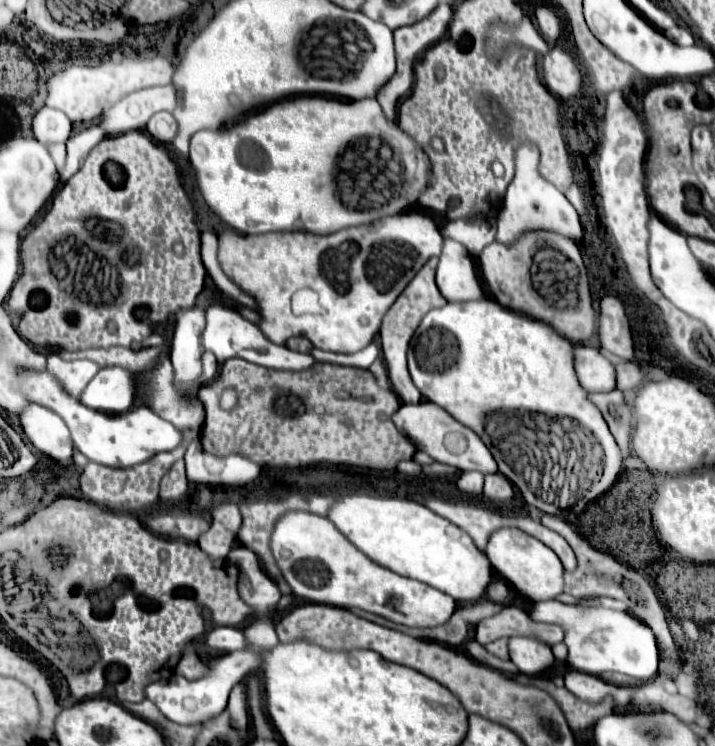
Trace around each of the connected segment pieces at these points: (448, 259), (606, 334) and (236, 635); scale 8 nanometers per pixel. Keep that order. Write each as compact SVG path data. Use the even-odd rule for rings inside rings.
M444 242L440 264L436 270L436 284L448 302L464 302L484 298L482 284L476 278L474 264L460 242Z
M604 296L600 302L600 344L622 360L634 358L632 326L618 296Z
M218 626L206 636L206 644L217 653L228 653L242 650L246 646L246 640L244 640L244 634L240 628Z

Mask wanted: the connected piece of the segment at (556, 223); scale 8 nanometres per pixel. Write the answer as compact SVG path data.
M527 142L526 147L521 150L520 147L518 148L515 161L518 162L516 176L514 176L512 184L508 186L508 192L504 198L504 208L498 214L496 240L502 244L514 244L518 240L518 236L524 232L554 230L556 234L562 234L562 236L574 240L578 246L582 246L584 228L580 224L578 212L556 186L552 186L538 174L536 164L539 164L539 159L540 153L535 145Z

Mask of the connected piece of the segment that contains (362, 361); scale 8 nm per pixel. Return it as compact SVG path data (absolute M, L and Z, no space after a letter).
M370 344L364 350L354 352L354 354L334 354L334 352L324 352L324 350L314 348L312 356L318 362L342 364L342 366L354 366L354 368L370 368L370 364L378 358L378 348L376 348L376 344Z

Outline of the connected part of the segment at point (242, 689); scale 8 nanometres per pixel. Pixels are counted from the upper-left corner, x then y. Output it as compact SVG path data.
M244 680L238 682L232 692L230 692L230 700L228 700L228 710L232 716L232 722L236 728L246 728L248 722L248 714L246 714L246 684Z

